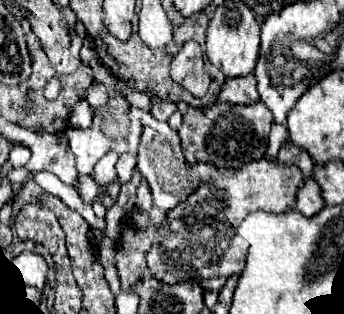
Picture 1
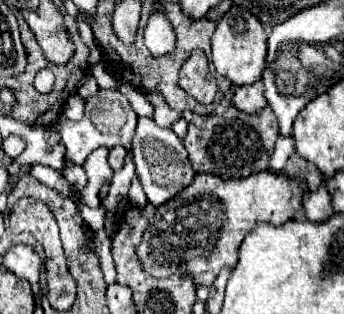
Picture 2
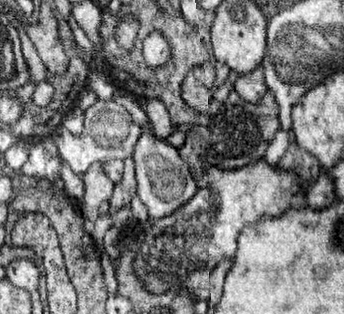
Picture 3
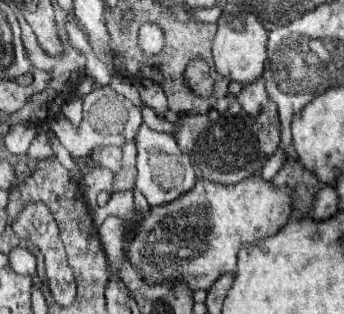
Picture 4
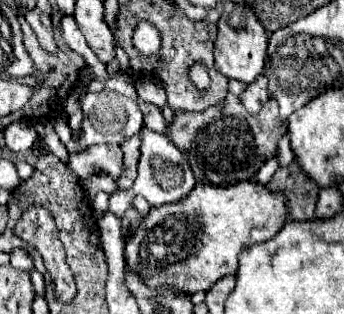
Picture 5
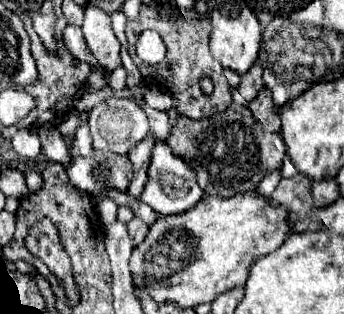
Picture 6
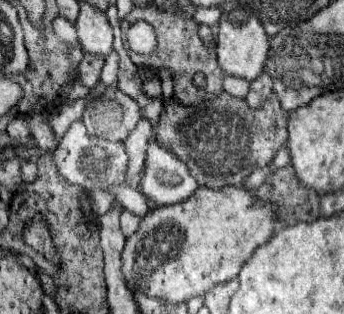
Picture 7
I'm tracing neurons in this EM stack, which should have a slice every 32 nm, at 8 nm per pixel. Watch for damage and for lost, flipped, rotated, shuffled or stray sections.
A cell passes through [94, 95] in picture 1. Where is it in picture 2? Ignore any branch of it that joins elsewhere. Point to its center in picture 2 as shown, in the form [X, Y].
[88, 86]

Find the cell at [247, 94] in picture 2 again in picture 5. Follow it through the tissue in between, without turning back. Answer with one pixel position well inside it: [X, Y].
[256, 95]

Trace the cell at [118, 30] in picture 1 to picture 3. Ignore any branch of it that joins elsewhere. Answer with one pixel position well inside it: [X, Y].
[126, 33]

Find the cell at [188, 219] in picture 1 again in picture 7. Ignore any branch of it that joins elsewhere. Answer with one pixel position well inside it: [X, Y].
[180, 252]

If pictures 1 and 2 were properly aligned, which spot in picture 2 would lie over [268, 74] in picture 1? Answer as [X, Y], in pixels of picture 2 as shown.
[275, 82]

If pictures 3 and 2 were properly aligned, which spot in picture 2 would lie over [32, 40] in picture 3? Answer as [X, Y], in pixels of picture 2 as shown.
[32, 28]

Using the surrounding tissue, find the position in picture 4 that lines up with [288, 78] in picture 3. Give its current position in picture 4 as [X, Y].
[288, 90]

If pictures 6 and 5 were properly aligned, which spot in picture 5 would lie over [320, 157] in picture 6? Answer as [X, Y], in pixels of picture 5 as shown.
[327, 166]

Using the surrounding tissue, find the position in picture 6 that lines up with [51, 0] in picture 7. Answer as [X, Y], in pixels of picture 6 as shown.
[58, 9]

